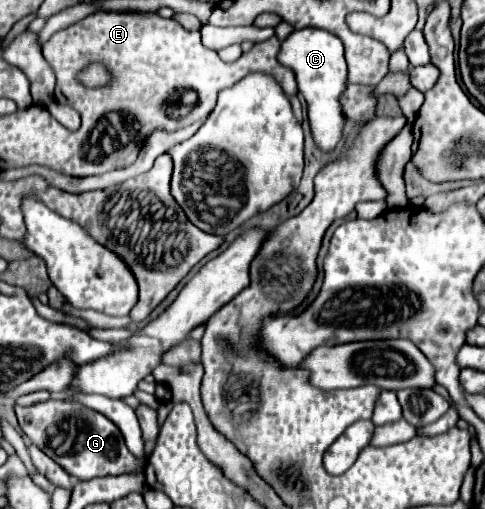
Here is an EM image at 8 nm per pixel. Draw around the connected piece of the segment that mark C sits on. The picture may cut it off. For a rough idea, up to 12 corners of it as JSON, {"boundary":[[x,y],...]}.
{"boundary":[[322,28],[294,30],[280,64],[294,68],[312,136],[342,134],[344,46]]}

